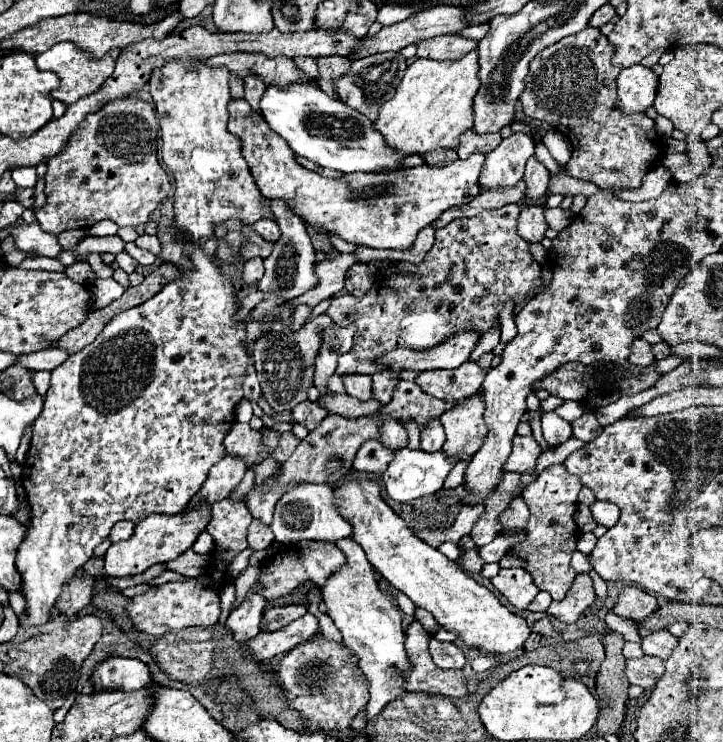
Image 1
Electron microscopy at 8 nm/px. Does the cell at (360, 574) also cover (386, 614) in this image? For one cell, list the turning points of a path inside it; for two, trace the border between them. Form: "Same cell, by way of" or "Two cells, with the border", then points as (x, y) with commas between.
Same cell, by way of (375, 614)

